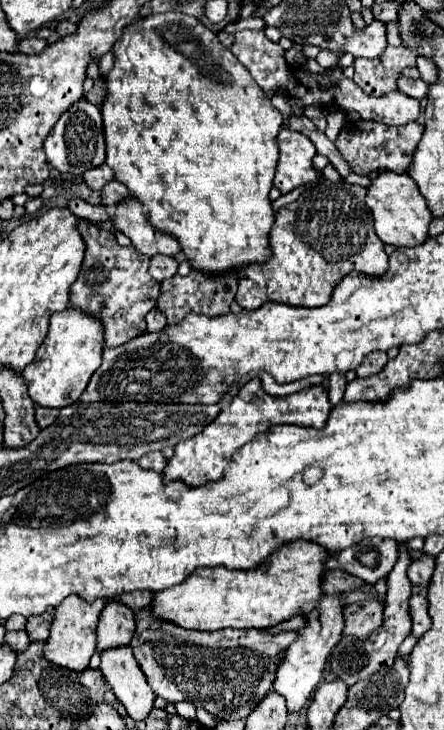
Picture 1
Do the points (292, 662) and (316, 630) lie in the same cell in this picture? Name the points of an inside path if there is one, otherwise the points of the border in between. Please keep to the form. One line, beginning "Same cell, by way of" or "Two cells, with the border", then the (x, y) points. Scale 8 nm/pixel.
Same cell, by way of (299, 644)

